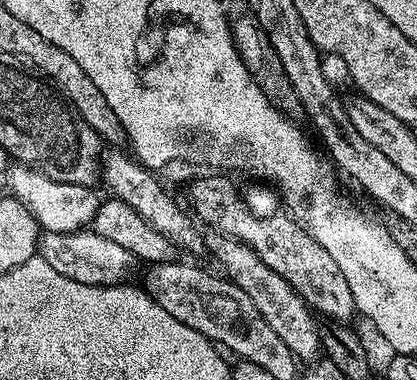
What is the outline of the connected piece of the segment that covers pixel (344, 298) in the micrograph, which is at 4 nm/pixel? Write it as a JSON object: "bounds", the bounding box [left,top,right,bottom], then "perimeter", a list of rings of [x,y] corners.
{"bounds":[188,178,357,324],"perimeter":[[[196,178],[188,194],[197,212],[212,225],[213,231],[246,243],[259,256],[262,264],[266,264],[266,268],[278,272],[278,276],[282,276],[290,288],[303,296],[305,304],[317,315],[325,314],[328,317],[325,319],[344,324],[349,321],[351,314],[357,313],[350,284],[346,284],[346,276],[338,272],[338,264],[330,260],[330,252],[326,252],[326,248],[314,241],[295,217],[287,218],[283,212],[265,218],[255,215],[247,206],[241,191],[228,186],[224,178]]]}

